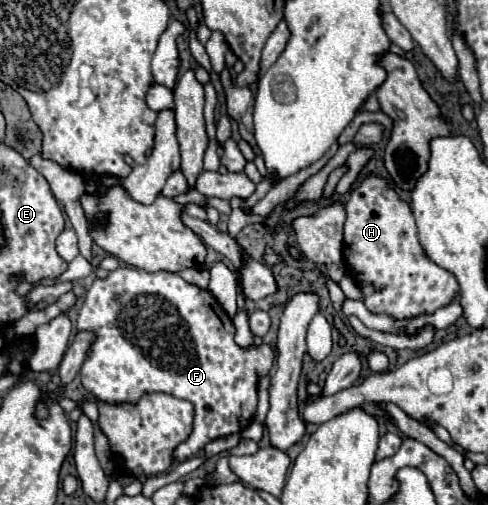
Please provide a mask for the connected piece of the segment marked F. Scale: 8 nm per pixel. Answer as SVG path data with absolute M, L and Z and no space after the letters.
M117 268L105 280L95 280L77 316L79 332L93 332L95 340L81 366L81 382L99 400L137 402L145 392L167 392L193 402L195 422L191 436L177 446L175 460L185 460L217 438L243 432L257 410L257 384L269 374L275 352L269 344L241 348L235 342L235 326L221 304L203 288L185 282L179 274L147 272L139 268Z

